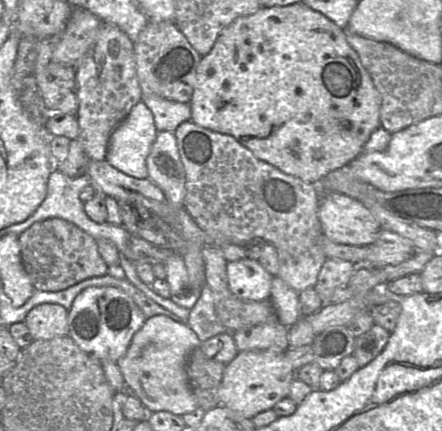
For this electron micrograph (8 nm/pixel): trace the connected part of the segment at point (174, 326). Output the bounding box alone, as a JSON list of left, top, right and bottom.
[119,315,200,415]

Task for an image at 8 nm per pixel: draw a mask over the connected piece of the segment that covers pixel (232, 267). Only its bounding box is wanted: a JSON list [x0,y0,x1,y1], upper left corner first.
[226,259,273,300]

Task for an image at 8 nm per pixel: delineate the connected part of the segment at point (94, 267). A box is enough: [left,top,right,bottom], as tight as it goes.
[19,218,109,290]

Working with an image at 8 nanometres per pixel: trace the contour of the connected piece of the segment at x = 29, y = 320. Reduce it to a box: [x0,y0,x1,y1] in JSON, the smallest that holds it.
[23,304,68,340]

